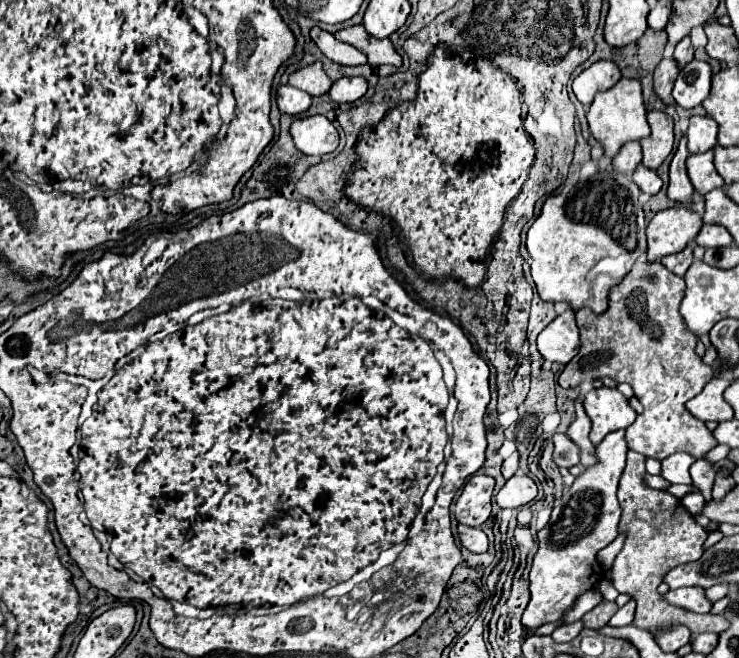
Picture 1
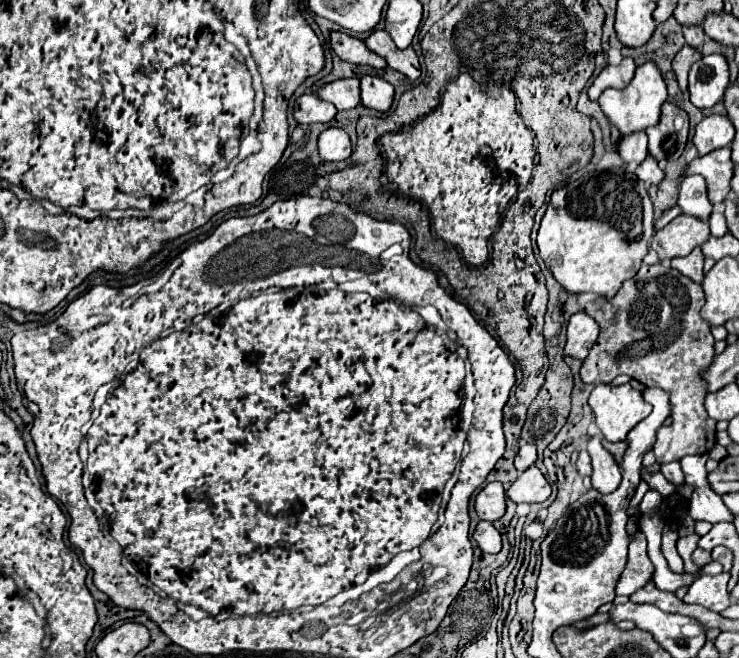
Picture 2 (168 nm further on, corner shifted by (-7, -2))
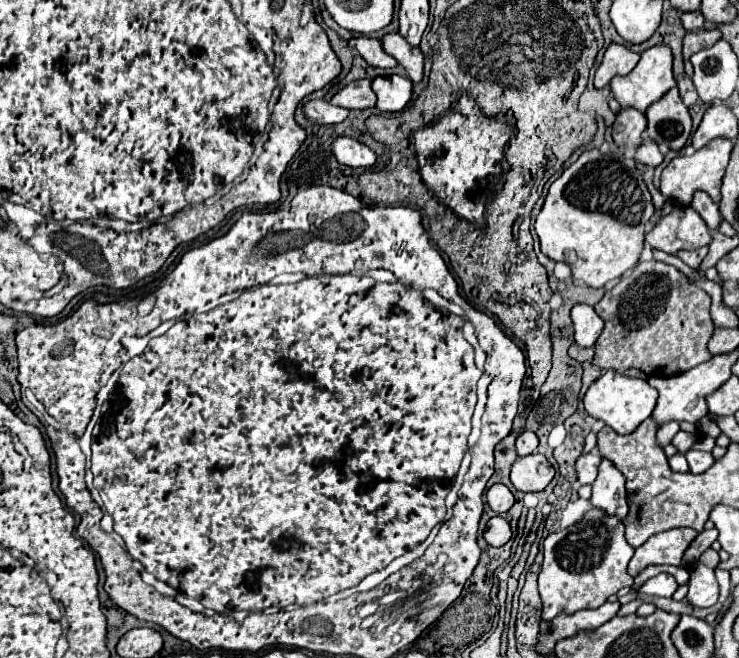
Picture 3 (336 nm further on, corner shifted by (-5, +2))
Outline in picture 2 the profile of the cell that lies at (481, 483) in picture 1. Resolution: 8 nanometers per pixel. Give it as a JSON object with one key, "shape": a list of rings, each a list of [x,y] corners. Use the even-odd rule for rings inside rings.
{"shape":[[[488,483],[476,497],[476,513],[484,521],[496,521],[506,511],[506,495],[502,483]]]}

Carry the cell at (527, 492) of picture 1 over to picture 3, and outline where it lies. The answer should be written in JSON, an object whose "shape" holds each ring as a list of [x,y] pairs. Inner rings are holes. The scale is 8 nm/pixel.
{"shape":[[[540,453],[518,457],[510,473],[512,485],[516,487],[516,491],[522,491],[522,493],[534,493],[534,491],[546,489],[552,477],[554,477],[554,469]]]}

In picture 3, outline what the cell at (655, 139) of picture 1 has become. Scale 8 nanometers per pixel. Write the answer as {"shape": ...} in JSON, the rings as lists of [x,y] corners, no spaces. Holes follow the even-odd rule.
{"shape":[[[670,89],[658,103],[646,109],[648,137],[660,145],[662,151],[680,151],[692,129],[688,107],[682,103],[678,89]]]}

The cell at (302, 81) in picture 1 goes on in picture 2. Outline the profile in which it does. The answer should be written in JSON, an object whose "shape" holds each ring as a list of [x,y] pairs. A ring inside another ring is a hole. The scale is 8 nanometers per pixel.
{"shape":[[[338,79],[320,89],[320,99],[336,105],[336,109],[354,109],[360,105],[360,79]]]}

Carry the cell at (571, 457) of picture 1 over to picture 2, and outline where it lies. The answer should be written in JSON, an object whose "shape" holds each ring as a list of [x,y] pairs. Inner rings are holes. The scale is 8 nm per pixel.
{"shape":[[[584,449],[584,451],[580,451],[580,457],[578,457],[578,461],[576,461],[576,467],[578,467],[578,473],[580,473],[582,477],[590,477],[590,475],[592,475],[590,455],[588,455],[588,451],[586,451],[586,449]]]}

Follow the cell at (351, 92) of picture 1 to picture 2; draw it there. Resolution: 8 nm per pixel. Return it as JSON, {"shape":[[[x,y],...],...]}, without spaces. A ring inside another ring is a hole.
{"shape":[[[362,77],[362,105],[374,111],[388,111],[394,101],[394,85],[382,77]]]}

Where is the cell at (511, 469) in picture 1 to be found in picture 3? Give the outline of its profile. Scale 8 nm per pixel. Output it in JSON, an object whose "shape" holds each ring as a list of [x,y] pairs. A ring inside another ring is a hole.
{"shape":[[[524,431],[518,439],[516,439],[516,451],[520,457],[534,453],[538,447],[538,437],[532,431]]]}

